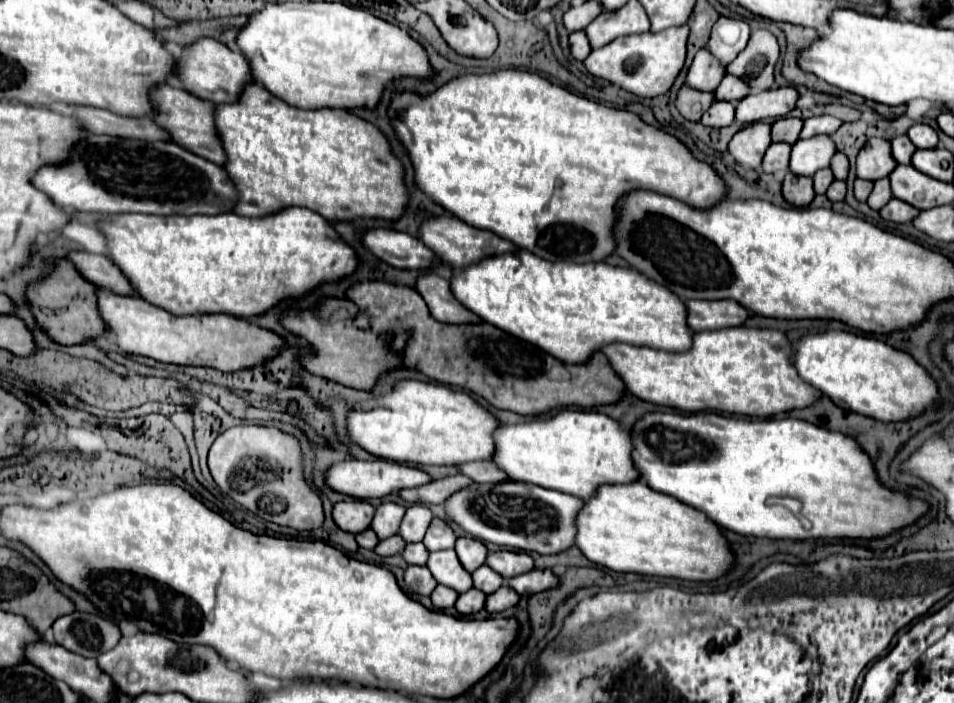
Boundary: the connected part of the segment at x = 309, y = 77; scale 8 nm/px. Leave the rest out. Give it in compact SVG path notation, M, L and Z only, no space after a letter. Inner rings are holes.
M284 1L284 3L264 3L262 9L254 11L248 21L240 27L240 31L236 33L236 45L240 49L240 53L248 59L250 65L250 73L252 73L252 81L264 85L272 95L278 95L278 99L294 105L294 107L302 107L302 109L320 109L320 107L336 107L336 109L354 109L354 107L374 107L382 95L382 87L390 85L394 79L398 77L428 77L430 75L430 65L428 65L428 57L426 51L420 43L416 43L406 31L402 31L400 27L386 23L378 17L374 17L370 11L360 9L360 7L350 7L346 3L340 1Z

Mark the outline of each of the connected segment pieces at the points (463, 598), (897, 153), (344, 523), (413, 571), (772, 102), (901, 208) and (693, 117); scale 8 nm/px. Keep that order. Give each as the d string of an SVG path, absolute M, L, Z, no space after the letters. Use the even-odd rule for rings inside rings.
M470 589L470 591L466 591L458 597L454 607L462 615L472 615L472 613L478 613L484 607L484 601L486 601L486 595L482 595L482 591Z
M900 135L900 137L892 139L890 143L892 143L892 155L894 155L894 159L896 159L898 163L910 165L910 157L912 157L912 153L916 151L914 143L912 143L906 135Z
M350 499L350 501L338 501L332 509L334 523L348 533L360 533L366 531L372 523L374 507L368 501L362 499Z
M418 565L406 567L404 583L406 583L408 591L412 591L416 595L430 595L434 591L434 587L438 585L436 579L432 577L432 573L428 571L428 567L418 567Z
M794 87L770 89L758 95L746 95L736 103L736 123L748 125L754 121L762 121L766 117L784 117L794 109L798 99L798 91Z
M892 197L892 199L886 203L886 207L880 209L880 215L882 215L882 219L886 219L886 221L908 223L910 219L914 219L914 217L918 215L918 209L912 207L912 205L908 205L908 203L904 203L904 201L900 201L900 199L894 199L894 197Z
M682 85L676 95L676 109L688 121L698 121L702 113L712 105L714 93L702 93L688 85Z

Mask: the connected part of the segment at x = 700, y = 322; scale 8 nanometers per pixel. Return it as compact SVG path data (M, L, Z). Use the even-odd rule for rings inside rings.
M688 299L686 305L686 323L692 331L704 329L722 329L742 325L748 317L748 311L736 301L708 301L708 299Z

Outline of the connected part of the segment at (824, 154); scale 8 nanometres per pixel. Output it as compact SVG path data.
M816 135L810 139L800 139L792 145L790 171L794 175L810 177L816 171L828 167L834 153L836 153L836 145L828 135Z

